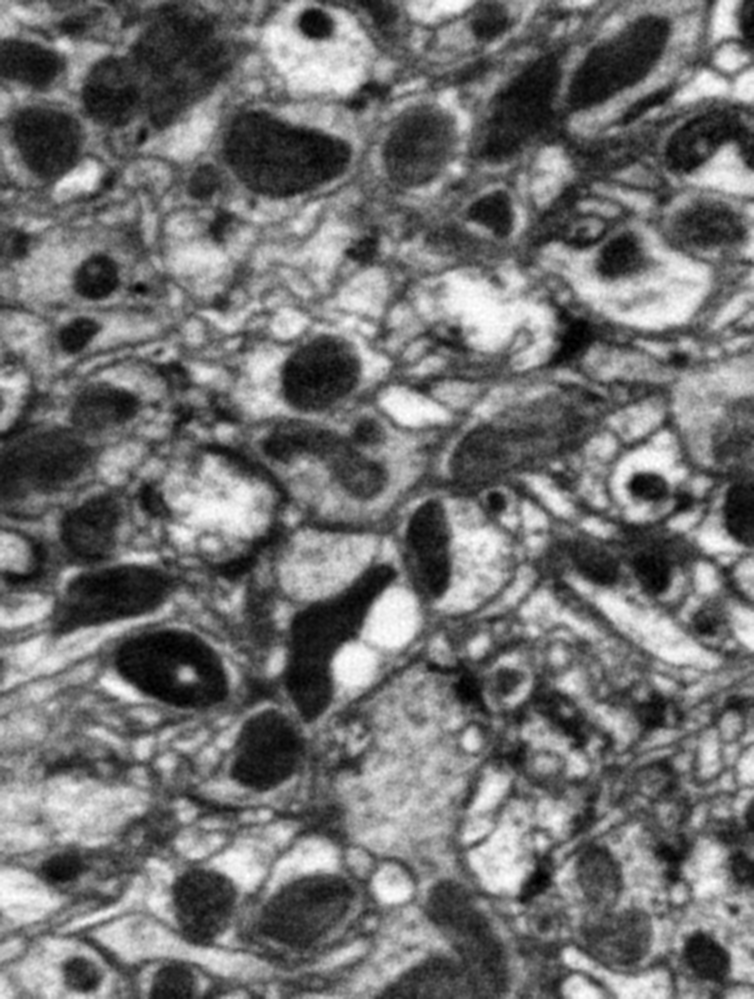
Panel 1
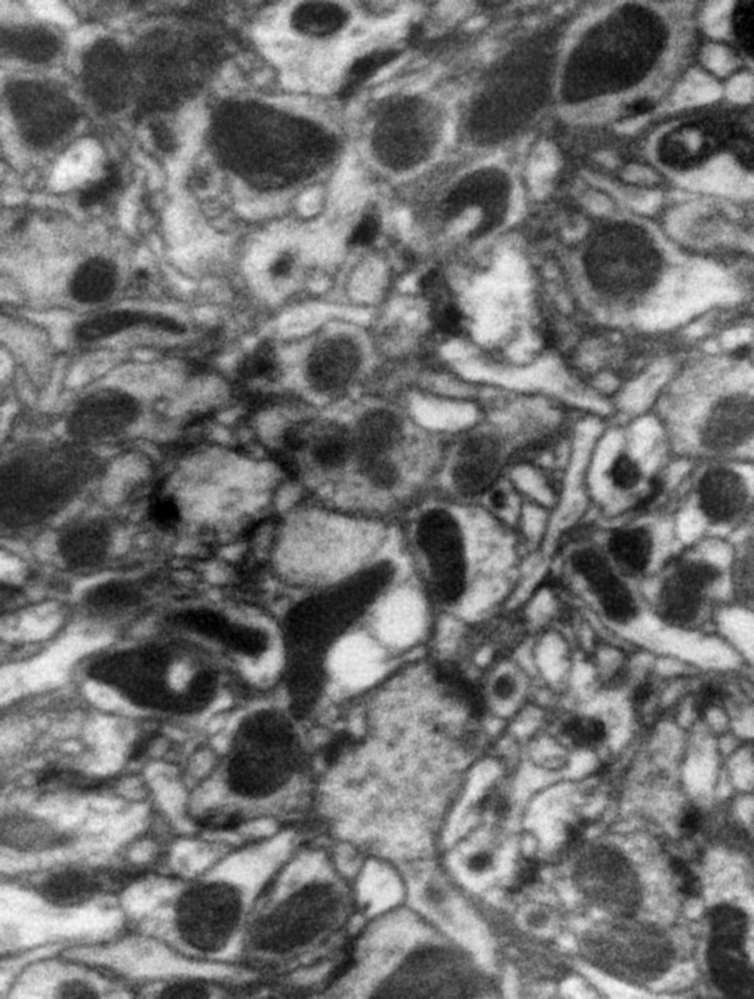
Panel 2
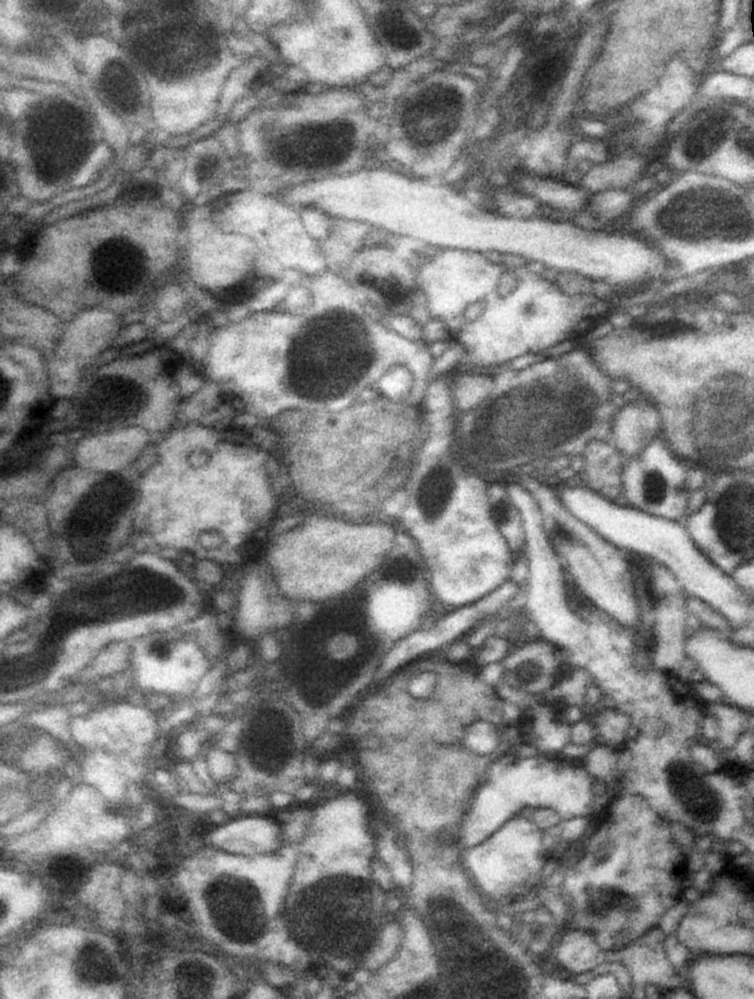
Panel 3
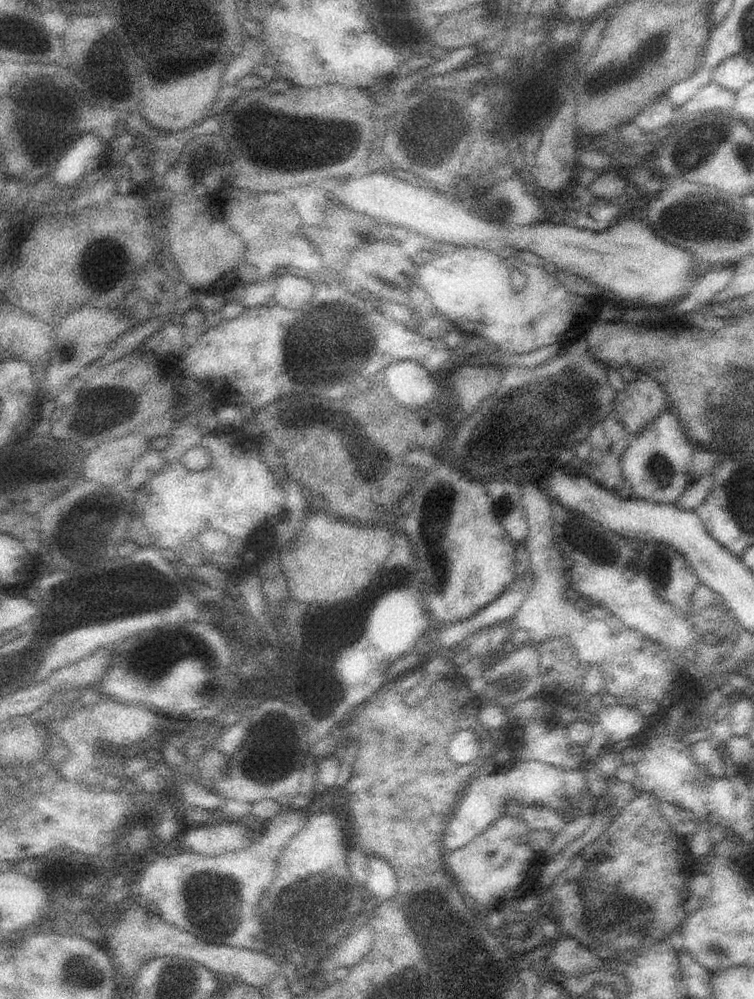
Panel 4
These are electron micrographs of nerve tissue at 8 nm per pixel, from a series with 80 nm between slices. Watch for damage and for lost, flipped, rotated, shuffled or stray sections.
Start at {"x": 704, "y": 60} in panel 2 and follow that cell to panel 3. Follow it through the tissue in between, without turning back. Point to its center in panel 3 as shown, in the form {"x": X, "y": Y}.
{"x": 750, "y": 60}

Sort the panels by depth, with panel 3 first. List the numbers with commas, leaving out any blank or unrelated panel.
3, 4, 1, 2

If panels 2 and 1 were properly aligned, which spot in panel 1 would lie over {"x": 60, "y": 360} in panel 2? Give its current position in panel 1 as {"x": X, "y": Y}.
{"x": 56, "y": 354}

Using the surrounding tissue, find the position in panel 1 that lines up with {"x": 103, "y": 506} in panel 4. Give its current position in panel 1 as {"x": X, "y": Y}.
{"x": 112, "y": 501}

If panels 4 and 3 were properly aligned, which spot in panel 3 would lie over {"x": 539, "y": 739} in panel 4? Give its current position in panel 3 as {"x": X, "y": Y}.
{"x": 544, "y": 736}

